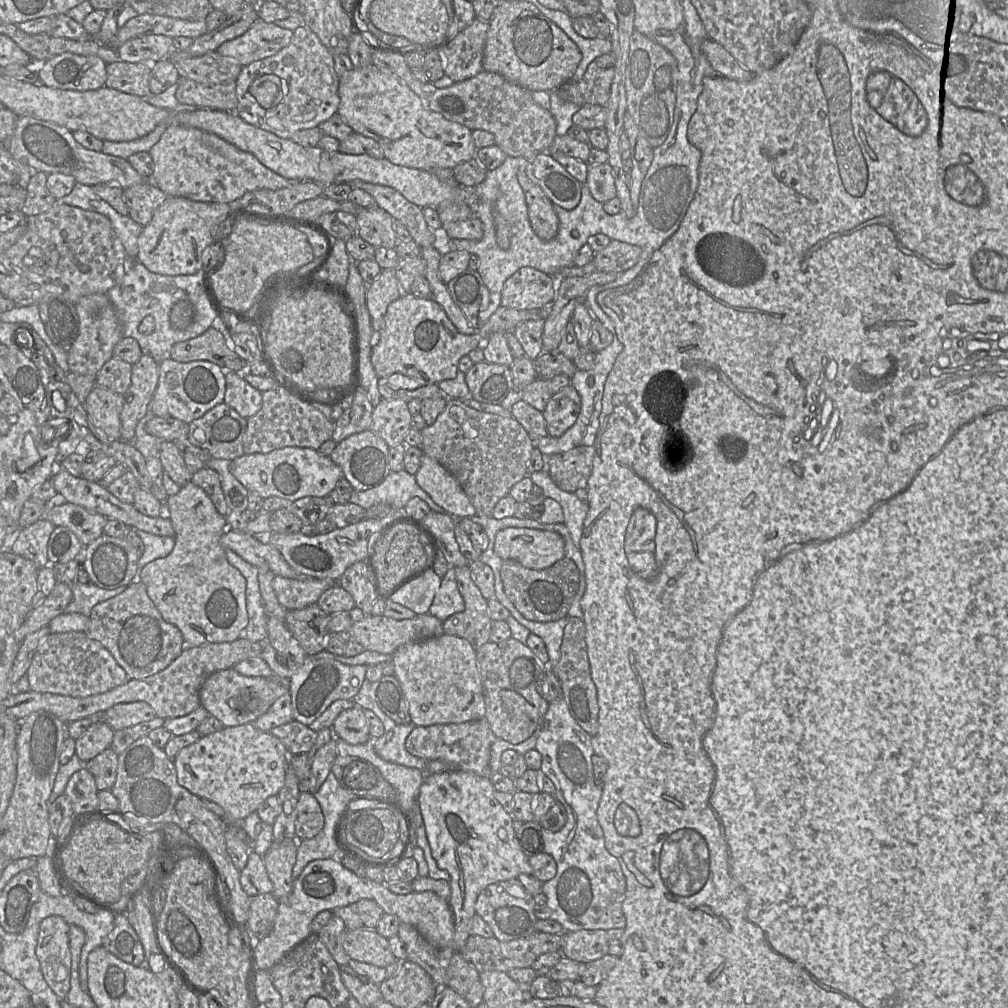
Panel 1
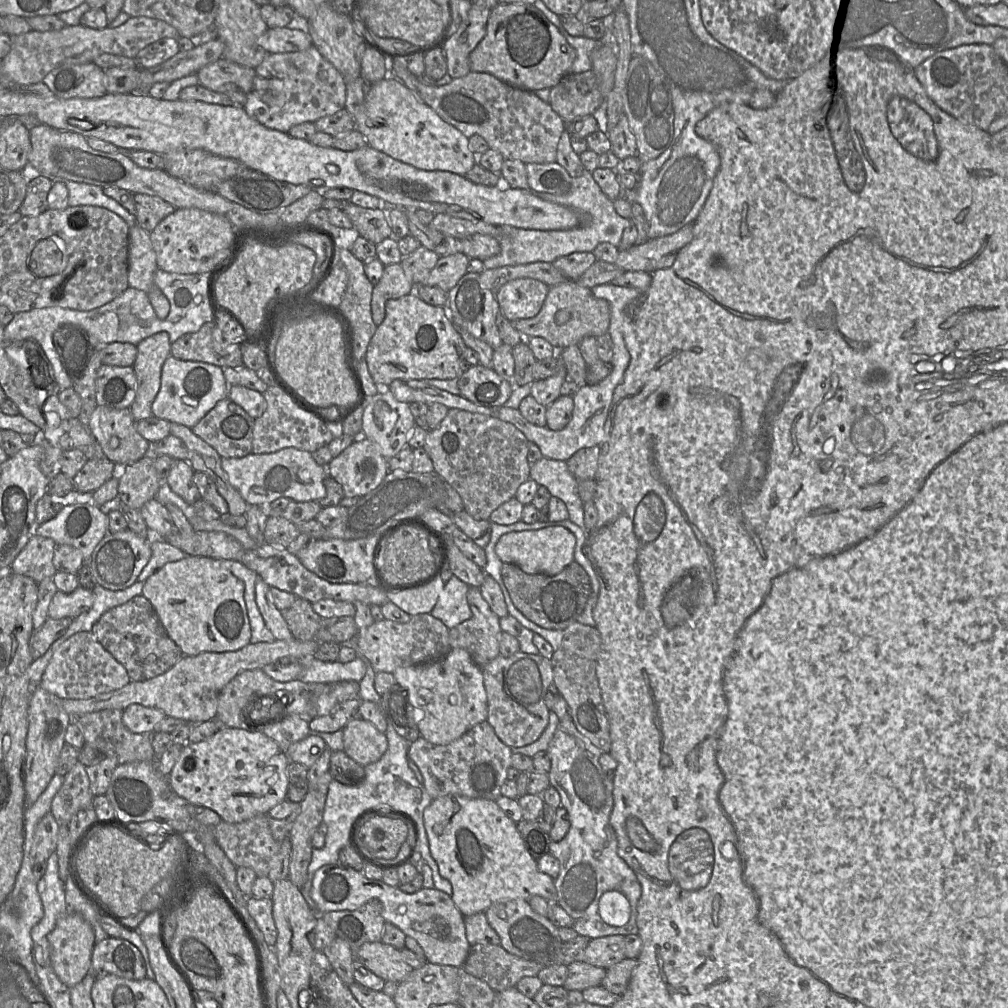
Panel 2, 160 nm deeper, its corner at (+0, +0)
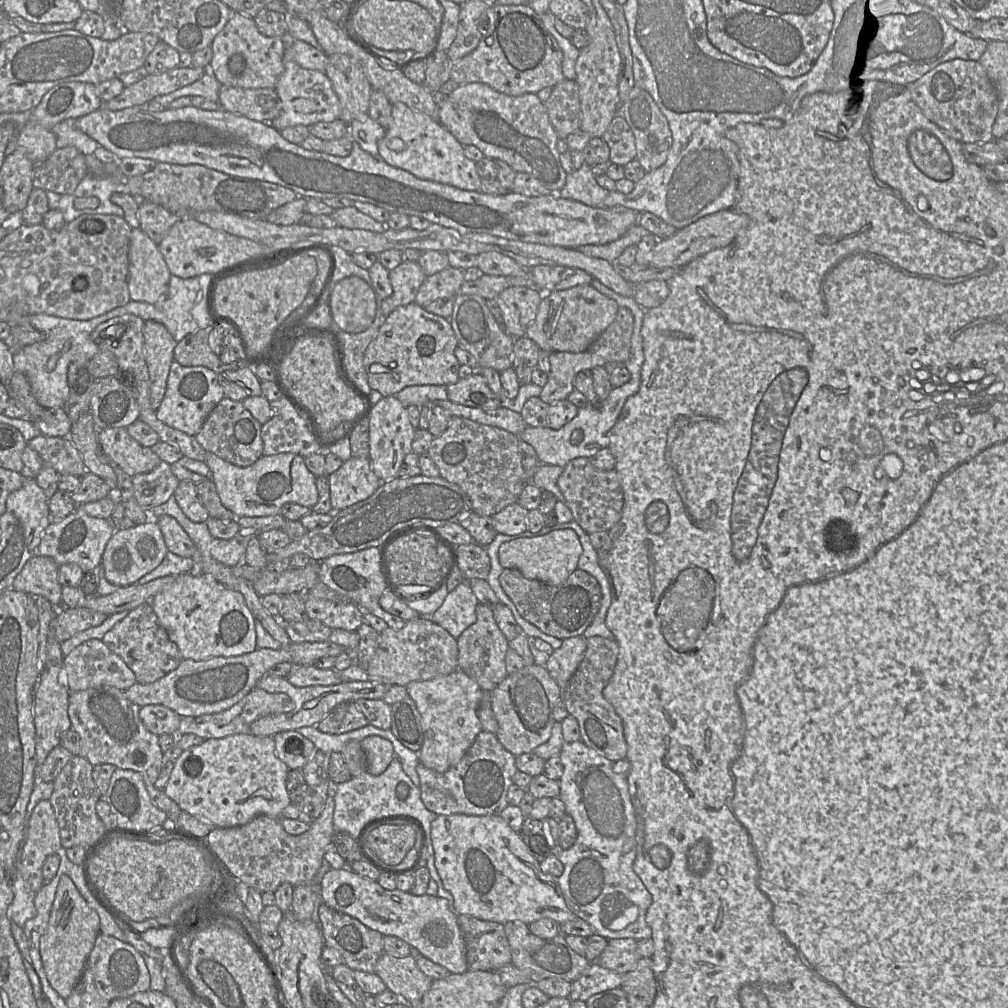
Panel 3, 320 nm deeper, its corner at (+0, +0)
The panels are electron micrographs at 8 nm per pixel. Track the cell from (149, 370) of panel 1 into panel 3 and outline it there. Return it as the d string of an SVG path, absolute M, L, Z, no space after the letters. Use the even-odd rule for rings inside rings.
M154 320L145 321L143 338L144 356L150 380L150 404L156 410L166 391L177 342L163 324Z

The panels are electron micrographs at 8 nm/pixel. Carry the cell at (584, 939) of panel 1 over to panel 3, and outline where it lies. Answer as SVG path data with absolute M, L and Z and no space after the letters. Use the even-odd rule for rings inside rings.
M634 938L610 939L597 963L621 975L632 971L641 955L637 951L637 940Z

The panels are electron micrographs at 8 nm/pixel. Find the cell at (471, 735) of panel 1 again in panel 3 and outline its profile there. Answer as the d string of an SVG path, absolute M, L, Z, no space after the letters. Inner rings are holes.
M482 730L462 759L445 772L436 772L419 763L421 799L427 809L437 815L500 815L509 805L507 793L518 771L515 756L506 750L496 734Z

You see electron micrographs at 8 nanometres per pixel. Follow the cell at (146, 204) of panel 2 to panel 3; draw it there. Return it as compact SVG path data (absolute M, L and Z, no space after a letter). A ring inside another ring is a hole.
M140 201L138 208L141 230L157 245L163 240L169 229L182 218L164 207L148 201Z

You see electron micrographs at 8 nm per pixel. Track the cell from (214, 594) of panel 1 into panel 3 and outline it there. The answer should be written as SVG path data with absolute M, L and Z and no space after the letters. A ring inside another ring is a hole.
M196 567L189 573L176 576L171 584L151 598L150 604L169 639L177 645L183 659L201 661L218 656L239 656L257 649L255 618L247 607L243 595L225 587Z

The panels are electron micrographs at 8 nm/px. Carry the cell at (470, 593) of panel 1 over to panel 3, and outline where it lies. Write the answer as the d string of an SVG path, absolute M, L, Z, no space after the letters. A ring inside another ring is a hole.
M478 603L476 622L469 626L457 639L458 669L463 671L485 691L494 690L508 675L505 658L509 649L508 640L499 629L492 607Z

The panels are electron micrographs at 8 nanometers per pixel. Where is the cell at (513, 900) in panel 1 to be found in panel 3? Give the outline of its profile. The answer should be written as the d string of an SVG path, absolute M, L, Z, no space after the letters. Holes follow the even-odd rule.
M518 920L505 923L504 930L511 949L512 964L528 975L532 983L547 978L573 982L591 965L587 958L571 949L562 932L554 938L543 939L532 934L528 924Z

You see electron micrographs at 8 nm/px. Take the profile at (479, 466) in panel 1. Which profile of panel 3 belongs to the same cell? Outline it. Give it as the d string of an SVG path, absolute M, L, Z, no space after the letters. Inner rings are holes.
M452 416L446 430L431 441L427 454L439 469L440 476L459 486L467 494L473 512L480 516L492 517L508 505L517 503L528 483L519 452L519 440L518 436L503 429Z

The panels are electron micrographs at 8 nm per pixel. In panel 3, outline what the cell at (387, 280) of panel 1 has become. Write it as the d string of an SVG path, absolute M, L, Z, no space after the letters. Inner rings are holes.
M402 261L396 268L390 270L389 280L393 292L381 302L383 315L387 317L397 307L413 303L426 277L417 261Z

